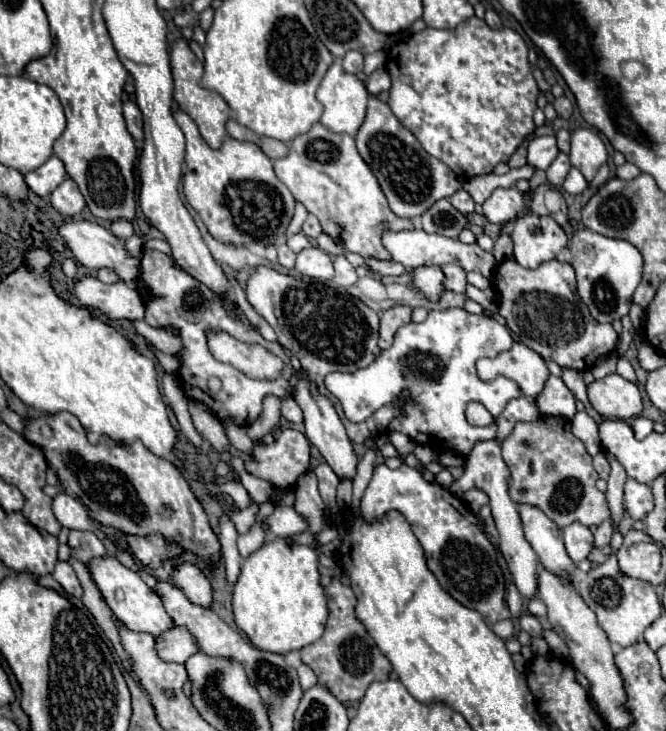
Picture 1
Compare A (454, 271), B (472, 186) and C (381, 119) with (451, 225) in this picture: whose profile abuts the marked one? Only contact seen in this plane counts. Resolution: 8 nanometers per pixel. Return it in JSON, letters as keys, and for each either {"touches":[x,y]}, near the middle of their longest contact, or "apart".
{"A":"apart","B":"apart","C":{"touches":[433,203]}}

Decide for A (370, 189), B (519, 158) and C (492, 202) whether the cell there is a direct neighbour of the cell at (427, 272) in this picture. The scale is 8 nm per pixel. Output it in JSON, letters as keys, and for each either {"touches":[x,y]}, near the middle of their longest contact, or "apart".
{"A":"apart","B":"apart","C":"apart"}

